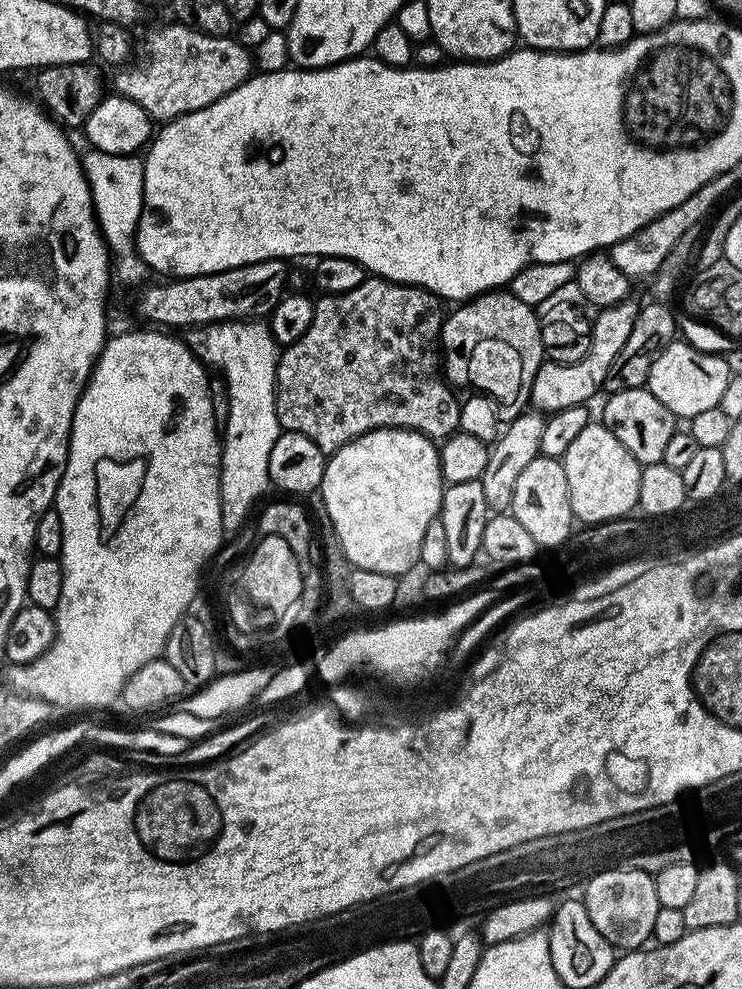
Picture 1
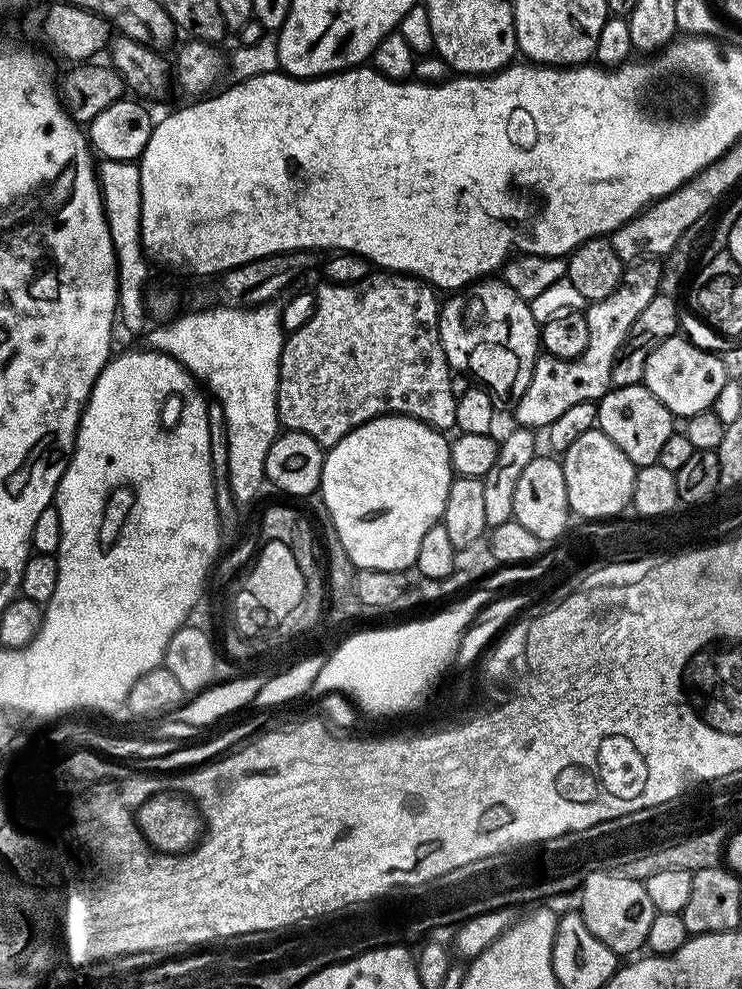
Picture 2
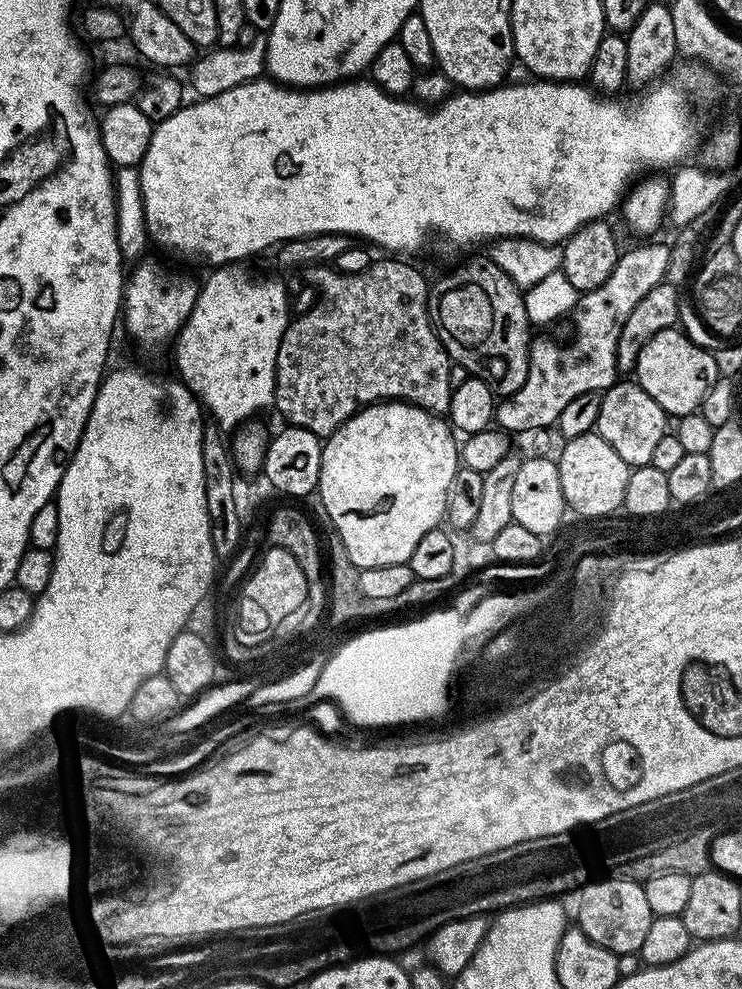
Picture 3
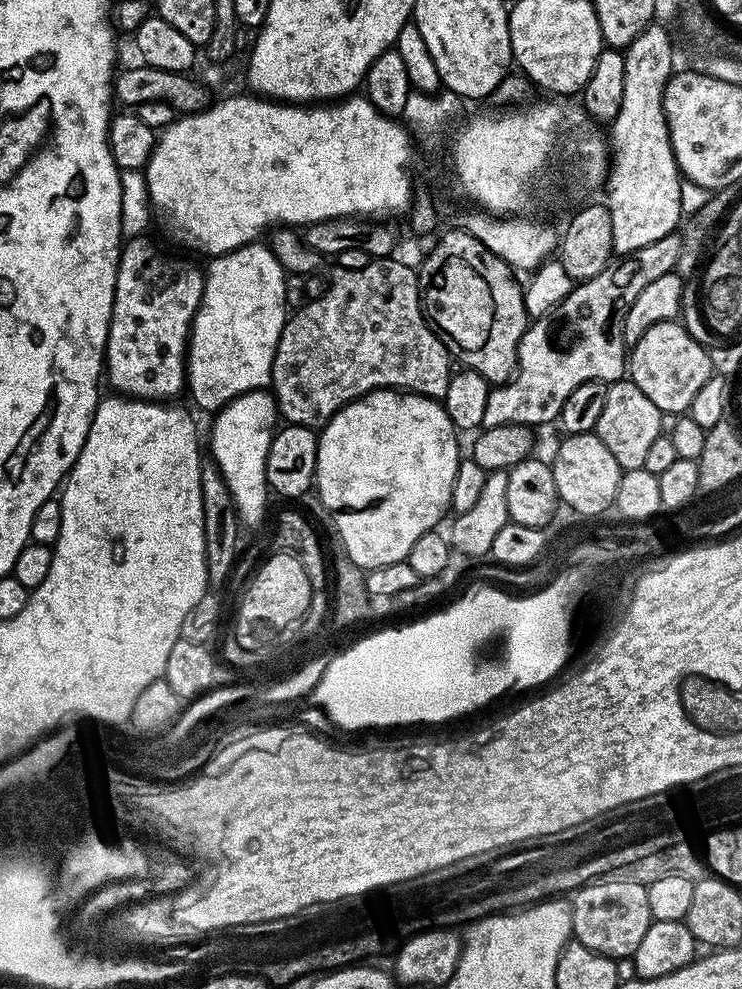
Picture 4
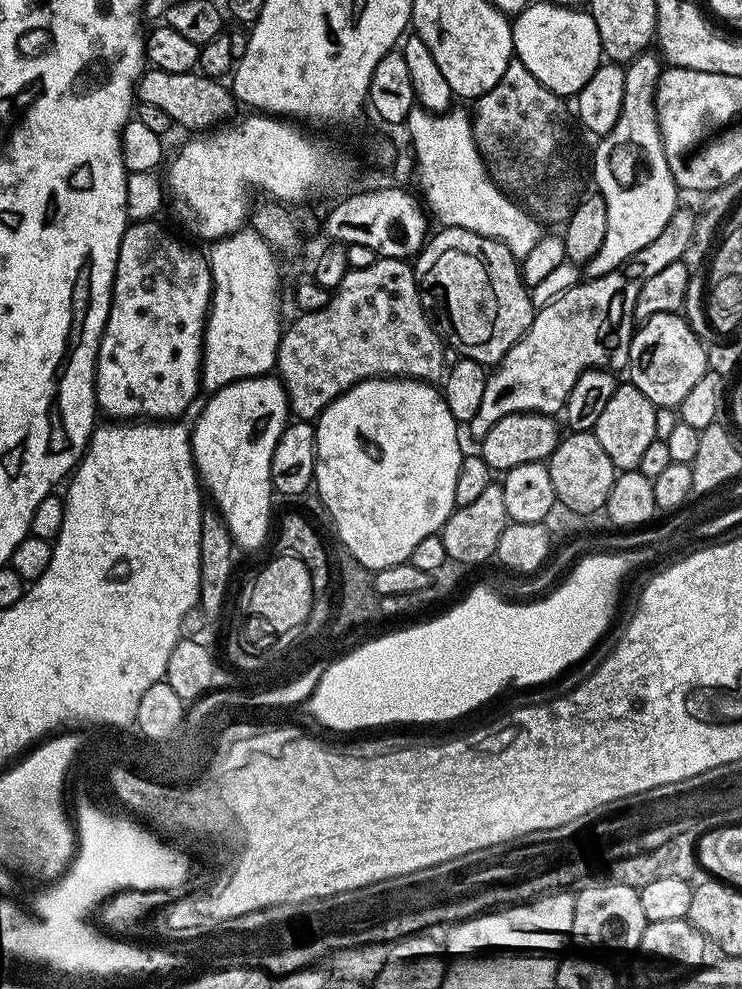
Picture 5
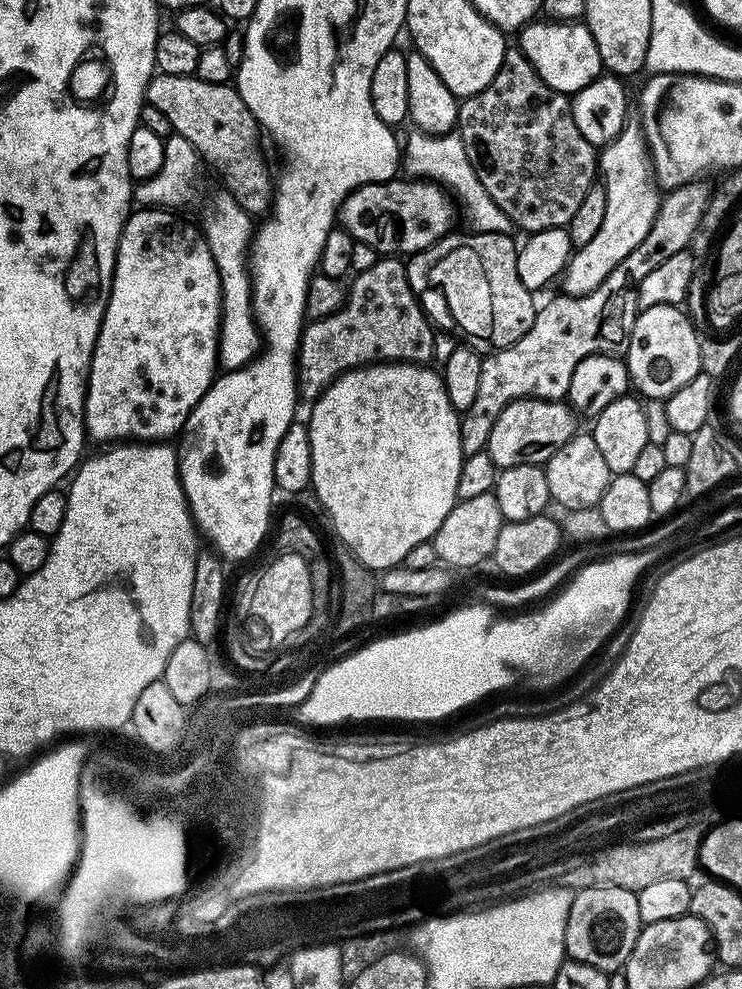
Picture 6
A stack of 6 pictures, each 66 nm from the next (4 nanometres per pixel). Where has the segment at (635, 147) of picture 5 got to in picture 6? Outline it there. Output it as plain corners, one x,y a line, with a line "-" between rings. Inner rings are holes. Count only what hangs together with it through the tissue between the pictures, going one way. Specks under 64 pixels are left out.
639,123
625,124
616,140
599,149
598,172
606,190
606,218
602,218
598,234
594,234
586,246
576,248
569,258
562,273
565,296
585,296
598,290
598,286
606,282
610,270
614,270
614,266
618,266
618,262
622,262
622,258
626,258
626,254
630,254
646,234
650,234
650,226
654,226
654,218
660,209
662,192

